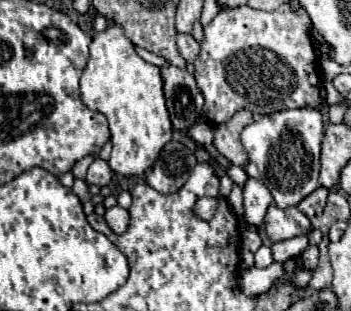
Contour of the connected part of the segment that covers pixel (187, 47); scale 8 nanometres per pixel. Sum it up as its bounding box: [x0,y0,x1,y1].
[178,34,200,62]

